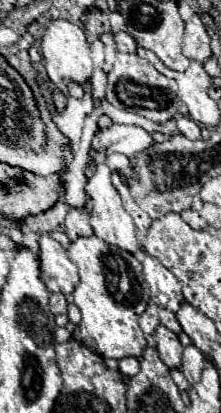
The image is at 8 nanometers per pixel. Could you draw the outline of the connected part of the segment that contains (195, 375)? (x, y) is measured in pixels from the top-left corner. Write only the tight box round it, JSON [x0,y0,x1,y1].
[181,344,205,384]

